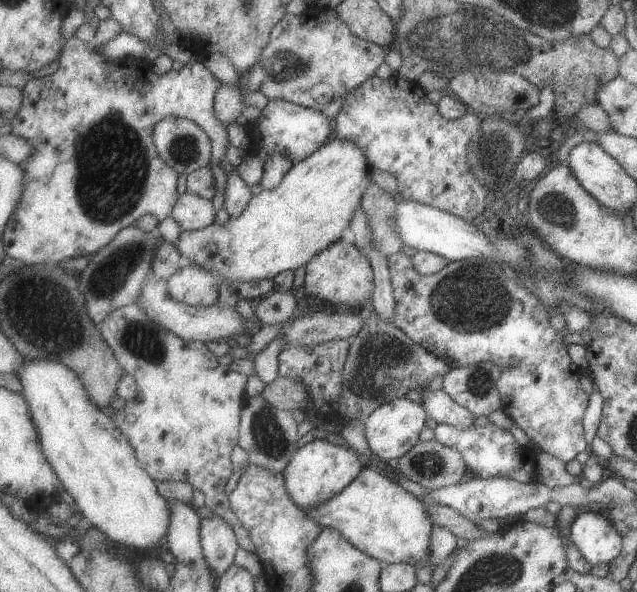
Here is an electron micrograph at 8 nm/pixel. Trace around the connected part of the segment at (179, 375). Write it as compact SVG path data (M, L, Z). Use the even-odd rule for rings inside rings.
M138 303L117 308L99 324L99 328L125 373L133 375L138 383L137 399L126 402L113 419L133 444L140 464L156 481L190 483L201 491L205 495L206 507L234 527L240 547L255 552L257 547L250 531L233 511L230 494L225 491L233 475L231 451L240 445L240 425L250 376L221 365L218 355L206 343L189 341L163 329Z

